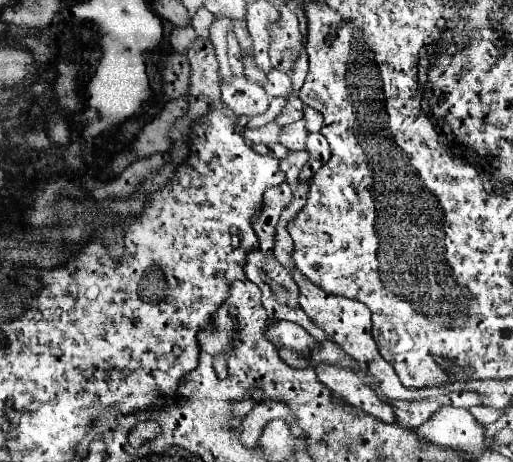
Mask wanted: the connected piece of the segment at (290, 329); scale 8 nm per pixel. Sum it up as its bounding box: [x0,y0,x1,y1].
[266,321,316,355]

